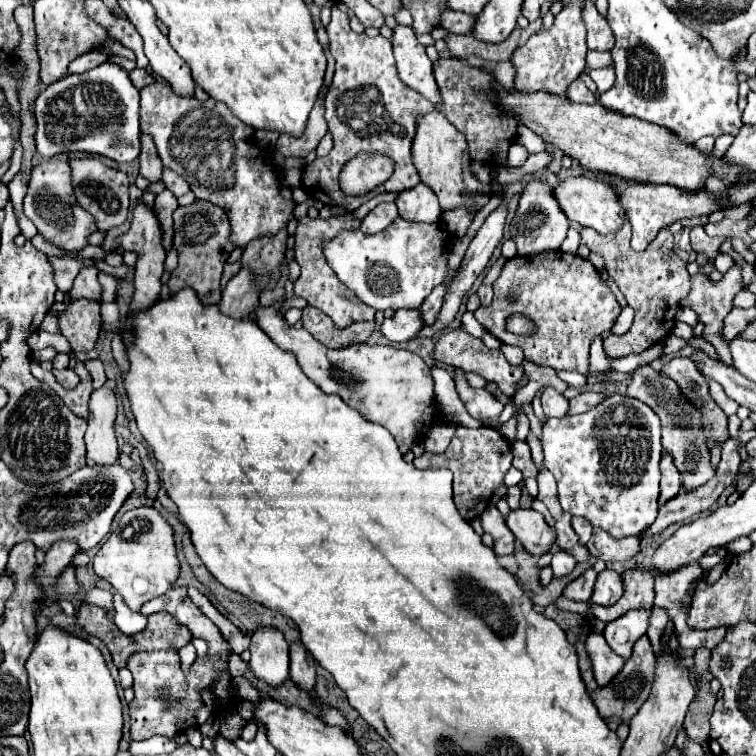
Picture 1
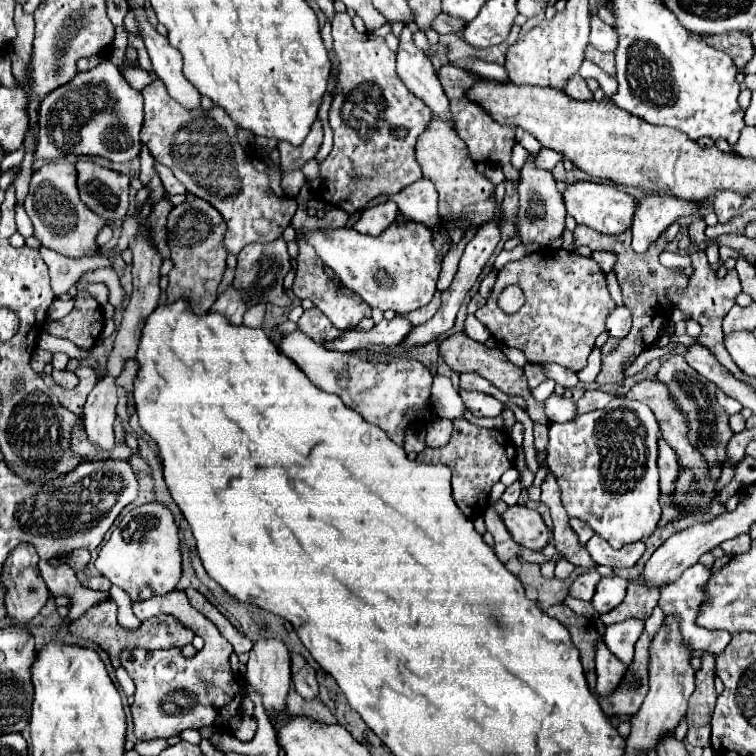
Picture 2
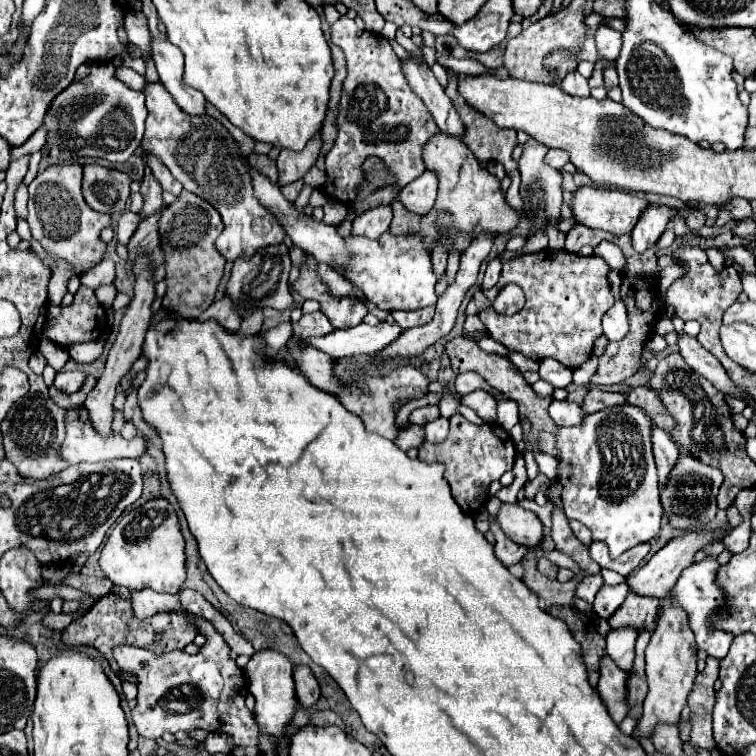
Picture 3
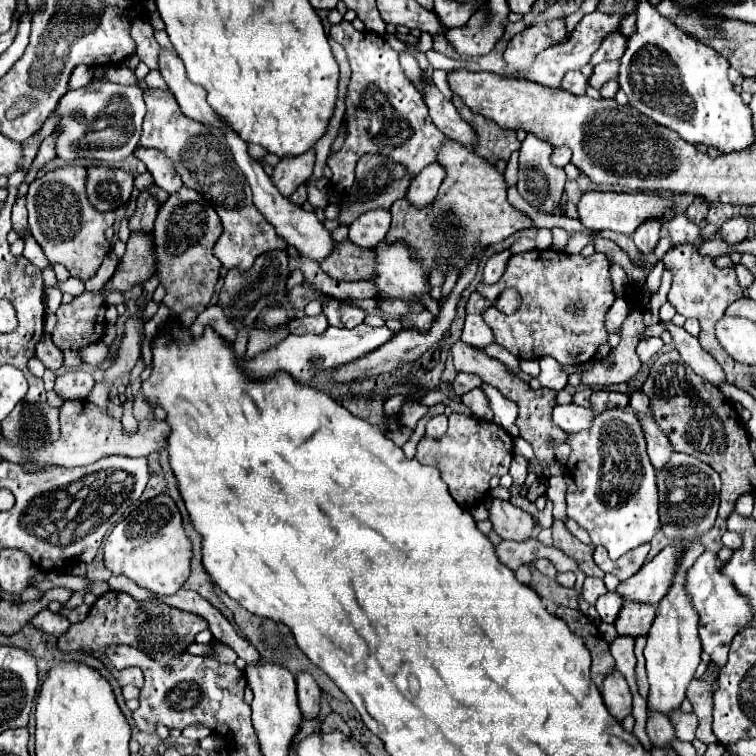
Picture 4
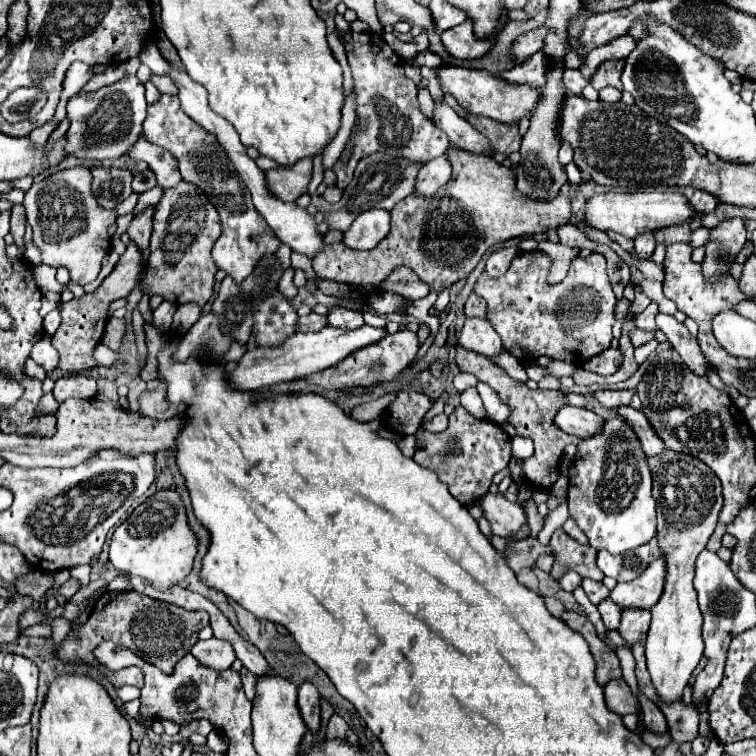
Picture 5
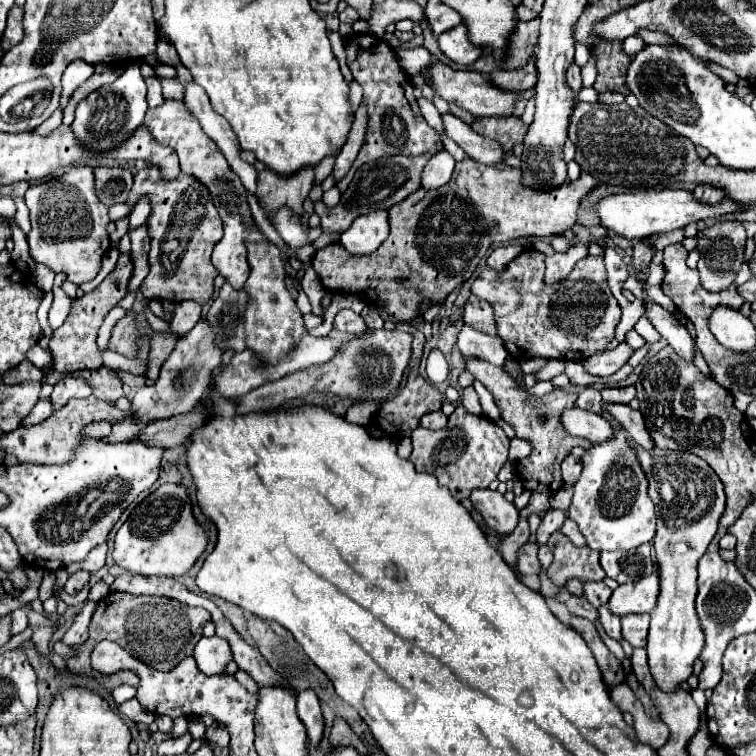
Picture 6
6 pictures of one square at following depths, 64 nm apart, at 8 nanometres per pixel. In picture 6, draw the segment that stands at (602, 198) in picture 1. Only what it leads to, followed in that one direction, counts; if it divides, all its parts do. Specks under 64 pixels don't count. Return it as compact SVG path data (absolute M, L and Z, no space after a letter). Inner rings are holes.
M649 188L636 193L626 192L618 194L618 196L606 196L604 200L598 202L598 216L600 216L602 226L618 232L620 236L624 236L628 240L640 240L640 238L648 238L652 234L672 232L676 228L688 226L690 222L698 222L698 220L706 220L706 218L720 218L724 214L734 214L740 210L746 210L746 206L738 204L730 198L720 200L720 204L706 204L706 202L698 202L692 192L682 190L682 188L662 190Z

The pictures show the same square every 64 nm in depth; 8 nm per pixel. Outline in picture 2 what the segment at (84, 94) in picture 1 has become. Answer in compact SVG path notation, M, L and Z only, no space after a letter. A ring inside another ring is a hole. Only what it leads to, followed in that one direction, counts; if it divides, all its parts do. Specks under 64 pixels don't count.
M104 60L96 68L88 72L80 72L68 84L56 88L46 96L40 104L40 142L34 152L34 158L54 160L66 154L84 154L84 156L102 156L112 162L128 162L140 154L140 128L144 120L144 98L136 92L120 74L120 70L110 62ZM106 96L106 102L100 106L96 104L98 98Z

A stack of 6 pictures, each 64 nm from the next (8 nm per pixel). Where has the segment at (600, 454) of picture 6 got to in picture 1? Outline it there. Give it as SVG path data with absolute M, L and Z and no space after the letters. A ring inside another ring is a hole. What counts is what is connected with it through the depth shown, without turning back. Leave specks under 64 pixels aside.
M614 394L604 404L564 420L548 418L542 436L544 466L558 482L562 508L586 518L616 540L642 536L658 516L660 420L640 400Z

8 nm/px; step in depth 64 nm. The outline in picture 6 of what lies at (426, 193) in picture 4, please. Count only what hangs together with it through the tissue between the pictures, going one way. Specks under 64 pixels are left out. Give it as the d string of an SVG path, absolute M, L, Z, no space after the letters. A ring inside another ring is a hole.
M438 152L432 156L422 172L422 188L440 188L450 180L450 174L454 172L456 160L446 152Z

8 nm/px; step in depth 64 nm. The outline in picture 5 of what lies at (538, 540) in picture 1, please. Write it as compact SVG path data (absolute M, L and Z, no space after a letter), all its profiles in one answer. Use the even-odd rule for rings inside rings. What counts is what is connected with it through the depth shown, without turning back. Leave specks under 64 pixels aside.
M486 492L478 498L478 506L482 508L486 520L492 526L492 534L496 536L514 536L524 524L526 524L526 514L520 504L508 502L504 494L496 492Z

